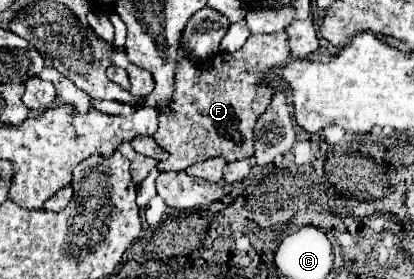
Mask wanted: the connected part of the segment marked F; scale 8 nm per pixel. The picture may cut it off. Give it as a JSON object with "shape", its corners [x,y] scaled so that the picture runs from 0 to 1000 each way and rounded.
{"shape":[[[686,111],[652,125],[604,125],[585,176],[565,190],[527,190],[493,226],[430,211],[415,369],[386,398],[382,470],[372,484],[377,513],[411,556],[401,577],[382,584],[382,606],[444,613],[449,599],[502,563],[541,563],[546,577],[609,563],[614,441],[667,333],[643,262],[696,219],[700,168],[696,125]]]}

